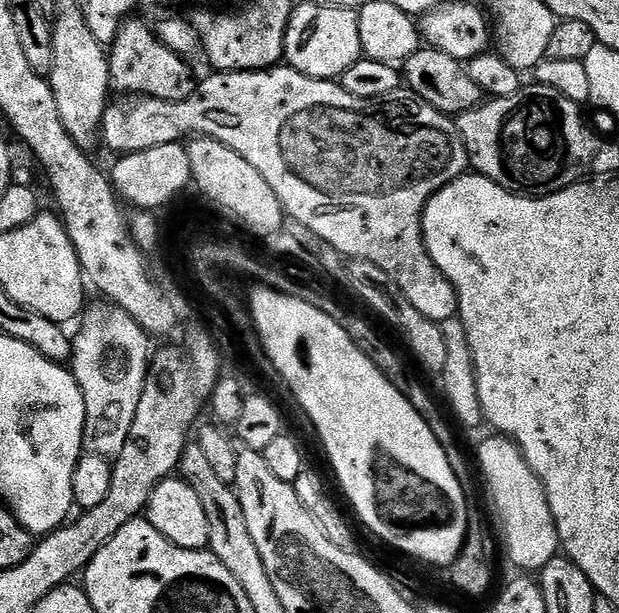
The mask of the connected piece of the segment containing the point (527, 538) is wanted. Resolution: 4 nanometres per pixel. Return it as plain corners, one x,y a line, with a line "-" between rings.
491,435
480,445
480,469
484,472
484,481
488,484
488,493
504,520
504,545
508,548
508,557
517,565
520,571
539,571
546,563
550,563
552,557
557,556
560,549
560,536
556,530
556,524
550,511
548,496
544,490
544,484
540,482
530,463
526,463
524,452
516,445
511,437
503,435

